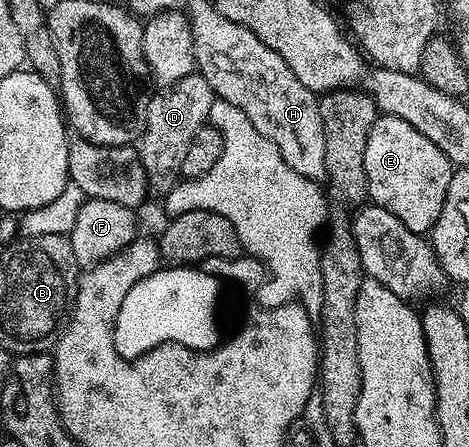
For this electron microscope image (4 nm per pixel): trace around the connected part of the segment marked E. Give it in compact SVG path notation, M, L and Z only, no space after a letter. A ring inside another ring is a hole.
M380 115L370 129L370 137L366 137L368 199L375 206L394 213L406 229L419 235L431 232L438 221L453 170L453 163L430 137L422 137L414 125L393 115Z

